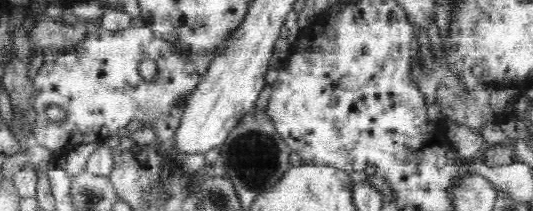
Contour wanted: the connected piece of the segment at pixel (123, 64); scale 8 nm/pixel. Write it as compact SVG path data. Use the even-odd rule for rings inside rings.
M134 19L130 27L123 31L110 32L108 29L94 29L88 33L82 42L78 43L78 51L64 50L57 52L56 60L44 62L38 75L34 77L33 95L35 98L35 113L37 114L32 127L32 134L38 142L56 155L66 155L71 150L72 143L78 146L94 141L104 141L109 136L116 134L119 127L125 127L133 118L143 122L147 129L148 117L160 113L168 101L174 101L181 94L194 91L202 79L196 72L195 64L188 58L177 56L169 45L157 39L154 33L137 19ZM153 59L160 65L163 71L163 81L158 85L145 85L140 81L140 65L144 60ZM48 105L58 105L67 113L63 122L51 122L45 114Z

